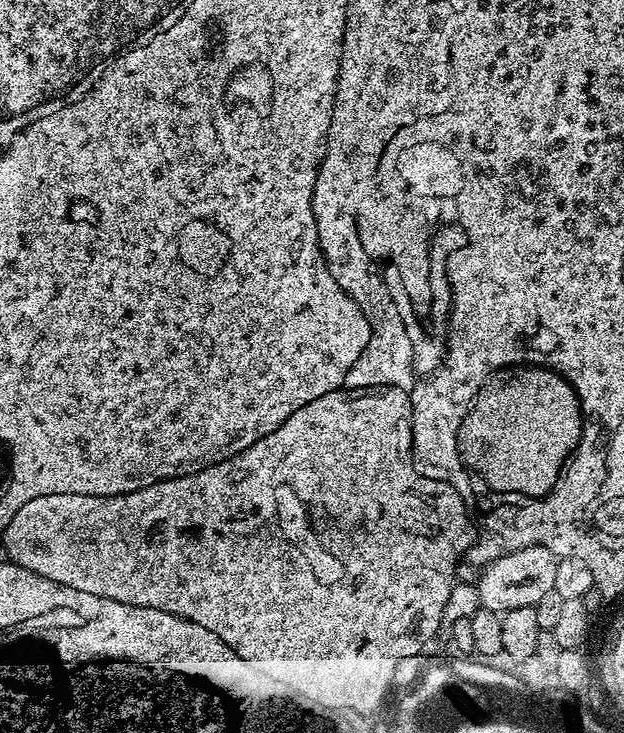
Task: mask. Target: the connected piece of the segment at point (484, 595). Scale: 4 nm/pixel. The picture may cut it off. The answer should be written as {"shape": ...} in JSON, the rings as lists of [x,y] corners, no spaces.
{"shape":[[[525,546],[516,552],[505,551],[504,556],[492,560],[484,568],[480,580],[475,581],[480,603],[491,612],[506,613],[515,608],[531,608],[544,595],[552,592],[557,557],[549,548]]]}

